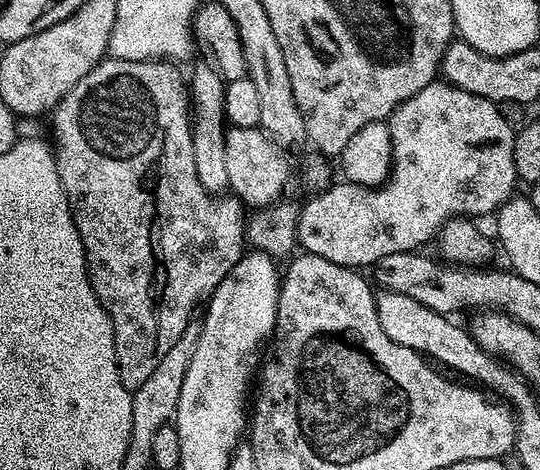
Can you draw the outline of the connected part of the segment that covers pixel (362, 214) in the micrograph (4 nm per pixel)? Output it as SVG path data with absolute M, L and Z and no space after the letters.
M445 80L429 82L416 96L404 100L388 119L392 156L390 177L380 188L351 185L341 190L331 184L325 190L301 203L298 211L297 245L305 253L324 256L332 264L351 268L373 268L384 256L396 252L414 252L426 241L437 239L442 225L450 218L493 215L515 193L514 182L519 181L516 164L512 160L515 127L501 114L499 103L472 92L464 92Z

